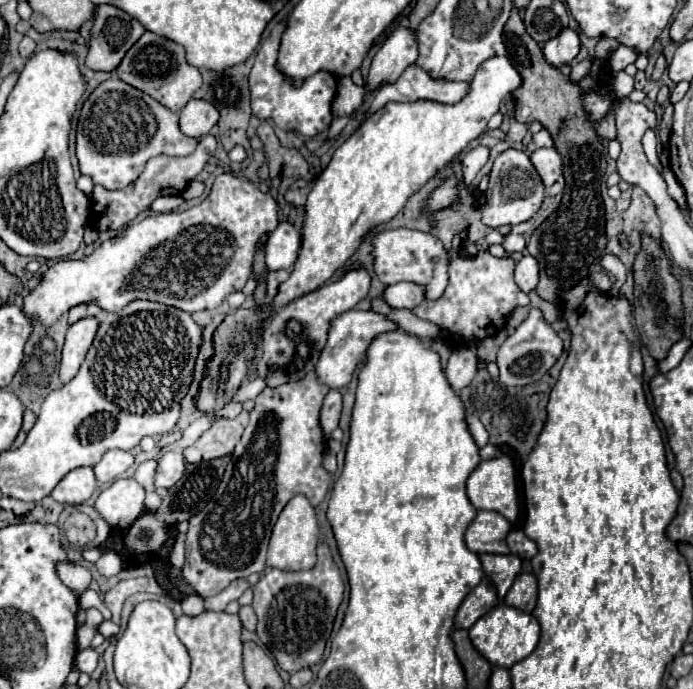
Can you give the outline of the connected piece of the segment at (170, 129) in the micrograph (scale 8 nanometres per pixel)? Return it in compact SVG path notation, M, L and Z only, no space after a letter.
M113 75L89 95L79 115L77 159L81 173L89 175L93 183L107 189L123 189L141 175L151 157L191 155L197 147L197 139L183 135L177 121L179 115L175 111L169 111L151 95L123 83Z

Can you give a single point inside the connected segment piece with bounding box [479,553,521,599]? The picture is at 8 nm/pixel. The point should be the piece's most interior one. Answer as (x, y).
(502, 569)

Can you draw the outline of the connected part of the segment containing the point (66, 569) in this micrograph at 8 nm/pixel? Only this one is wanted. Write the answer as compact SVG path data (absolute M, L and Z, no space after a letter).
M61 563L57 565L57 571L59 571L59 577L65 585L73 587L77 591L77 595L81 595L89 583L91 583L91 573L81 567L81 565L71 565L71 563Z

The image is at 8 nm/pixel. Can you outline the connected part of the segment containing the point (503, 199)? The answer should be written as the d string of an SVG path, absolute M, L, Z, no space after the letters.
M507 149L493 161L493 169L489 173L489 189L485 193L487 205L483 205L483 223L493 229L501 225L523 223L537 213L543 197L545 197L545 187L533 163L529 161L529 155L525 151Z

